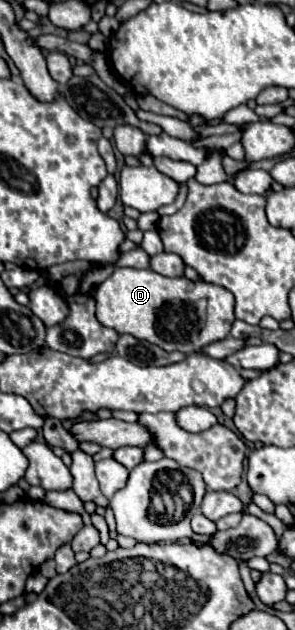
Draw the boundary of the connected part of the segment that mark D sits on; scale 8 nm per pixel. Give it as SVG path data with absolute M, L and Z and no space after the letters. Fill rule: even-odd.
M117 267L115 273L95 289L95 299L97 319L101 325L111 327L117 333L129 333L135 339L145 339L165 351L199 351L213 341L225 339L235 321L235 297L225 287L203 283L201 279L191 281L187 277L165 277L151 269ZM161 321L167 325L167 331L161 327Z

